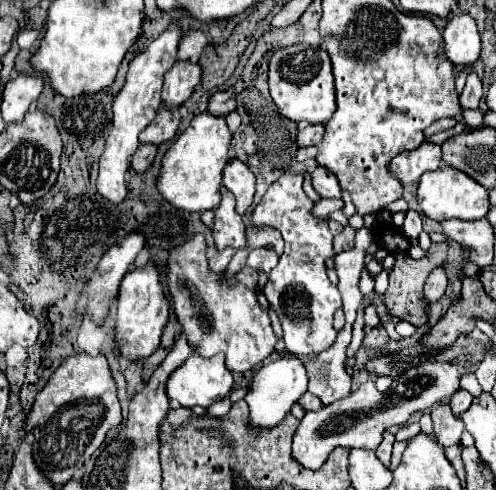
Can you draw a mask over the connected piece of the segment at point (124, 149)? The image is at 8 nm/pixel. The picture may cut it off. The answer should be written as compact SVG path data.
M174 20L144 52L140 52L132 62L126 76L126 82L122 90L114 98L114 118L112 118L112 130L106 138L106 148L100 156L100 174L96 180L98 192L108 198L110 202L122 202L126 198L126 174L130 168L130 156L138 148L138 134L154 120L156 110L162 104L160 92L164 82L164 72L172 68L176 62L176 50L182 38L182 30L178 22Z

